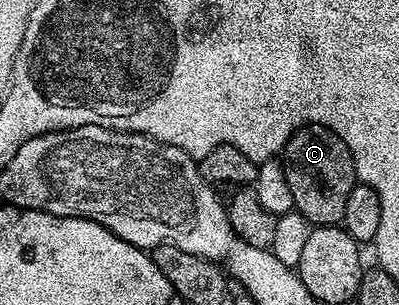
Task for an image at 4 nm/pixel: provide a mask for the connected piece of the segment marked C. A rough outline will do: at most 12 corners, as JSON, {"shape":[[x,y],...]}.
{"shape":[[319,124],[281,156],[294,211],[338,225],[357,183],[342,138]]}

